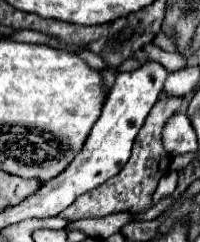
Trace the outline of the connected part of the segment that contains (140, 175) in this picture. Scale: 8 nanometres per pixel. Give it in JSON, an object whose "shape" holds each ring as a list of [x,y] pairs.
{"shape":[[[162,94],[160,100],[154,104],[154,108],[150,110],[144,126],[138,132],[138,138],[134,140],[134,148],[132,148],[132,156],[126,162],[126,166],[110,180],[106,180],[104,184],[100,184],[98,188],[82,194],[70,208],[66,208],[60,216],[70,218],[70,220],[80,220],[80,218],[102,218],[114,212],[142,212],[148,210],[152,194],[158,186],[158,180],[168,172],[170,166],[170,158],[162,146],[162,130],[168,122],[170,116],[174,116],[180,110],[182,98],[176,96],[166,96]]]}

